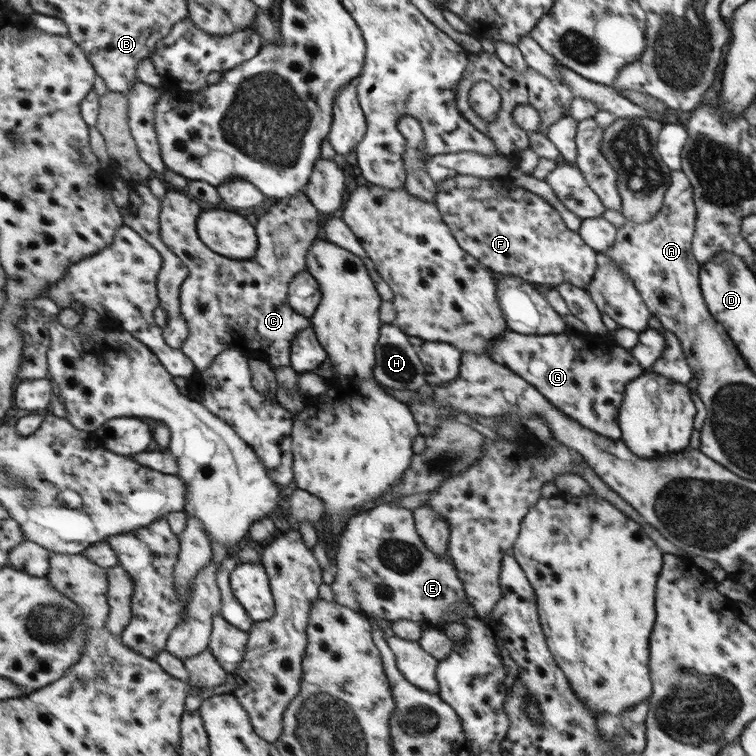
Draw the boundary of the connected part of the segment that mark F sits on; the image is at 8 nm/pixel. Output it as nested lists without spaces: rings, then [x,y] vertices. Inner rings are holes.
[[[458,174],[436,185],[435,202],[448,226],[456,230],[455,238],[460,238],[459,245],[464,246],[468,254],[479,259],[494,273],[512,275],[531,283],[549,284],[552,287],[568,282],[585,289],[599,270],[599,256],[596,256],[596,250],[592,250],[592,247],[576,232],[572,230],[568,232],[560,214],[552,210],[552,205],[544,198],[516,186],[510,176],[478,178],[468,174]]]

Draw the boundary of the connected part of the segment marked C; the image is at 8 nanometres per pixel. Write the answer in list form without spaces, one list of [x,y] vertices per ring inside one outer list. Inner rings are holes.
[[[182,189],[168,193],[162,216],[162,236],[170,249],[180,256],[191,270],[182,293],[183,316],[191,328],[191,337],[184,343],[182,349],[192,358],[192,363],[198,372],[208,369],[218,354],[230,348],[238,349],[250,359],[267,362],[272,368],[291,365],[291,340],[302,330],[311,327],[311,323],[308,318],[290,308],[287,304],[287,293],[290,281],[296,274],[307,270],[307,257],[312,244],[315,244],[320,234],[318,230],[320,218],[316,209],[305,192],[280,200],[256,224],[256,230],[260,230],[259,252],[256,252],[254,258],[236,260],[213,251],[199,238],[198,214],[204,212],[204,202],[196,202],[192,194],[184,194]]]

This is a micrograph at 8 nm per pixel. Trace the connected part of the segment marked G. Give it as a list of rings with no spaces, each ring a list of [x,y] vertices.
[[[507,330],[507,333],[503,334],[503,337],[499,338],[498,341],[492,341],[492,357],[520,375],[526,382],[534,385],[556,409],[563,411],[568,417],[579,422],[581,426],[587,427],[606,438],[620,441],[621,429],[618,425],[618,410],[624,398],[624,389],[629,382],[642,375],[645,370],[639,366],[638,360],[634,358],[630,349],[618,346],[610,334],[601,336],[600,342],[602,343],[600,356],[594,354],[594,358],[590,358],[588,350],[586,350],[586,358],[580,360],[578,358],[578,346],[570,344],[570,336],[567,333],[524,335]]]

